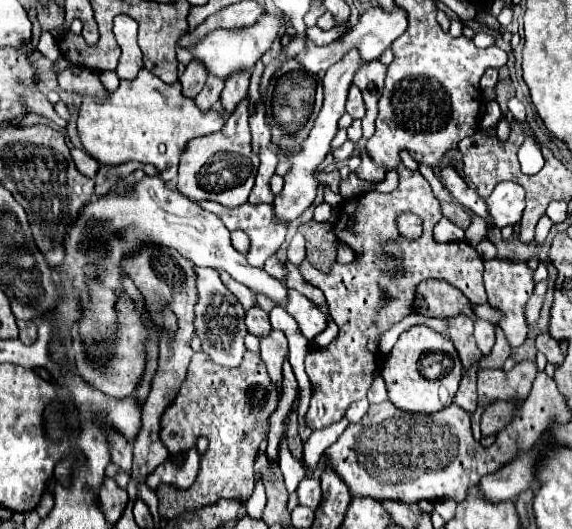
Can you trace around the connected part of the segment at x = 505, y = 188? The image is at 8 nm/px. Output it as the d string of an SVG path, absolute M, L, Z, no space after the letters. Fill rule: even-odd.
M500 182L486 198L486 204L496 228L516 224L524 212L524 188L516 182Z

